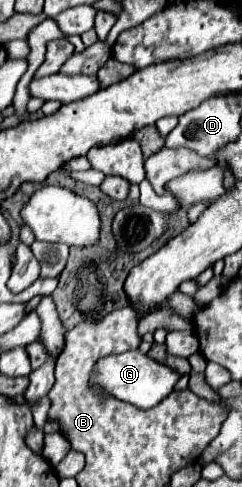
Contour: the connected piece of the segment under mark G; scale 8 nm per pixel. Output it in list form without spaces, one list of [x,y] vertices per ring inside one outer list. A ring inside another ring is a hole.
[[[131,350],[131,352],[101,358],[93,368],[89,386],[93,392],[97,392],[99,398],[113,396],[117,400],[131,402],[133,406],[145,410],[145,408],[153,408],[165,396],[169,396],[173,392],[173,386],[177,380],[179,380],[179,374],[175,370],[171,370],[169,366],[163,366],[163,364],[147,358],[147,354],[141,354],[139,350]]]

